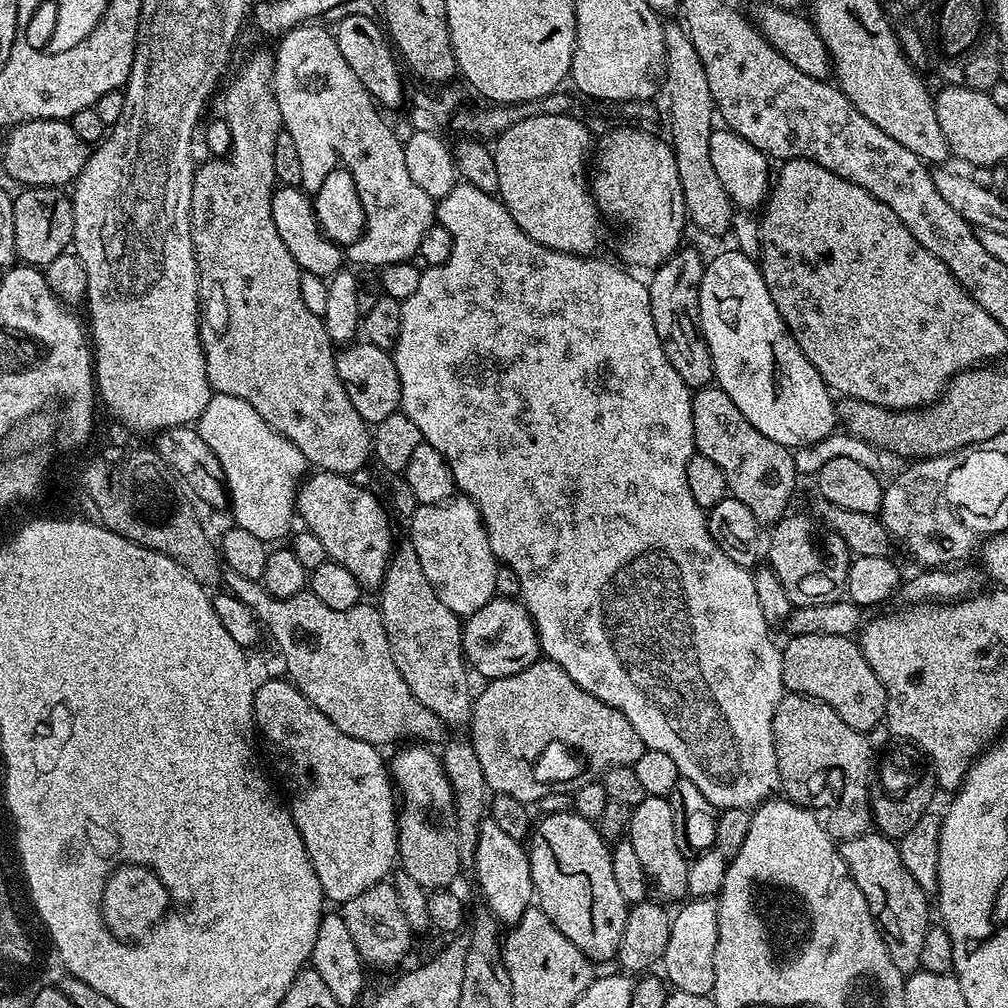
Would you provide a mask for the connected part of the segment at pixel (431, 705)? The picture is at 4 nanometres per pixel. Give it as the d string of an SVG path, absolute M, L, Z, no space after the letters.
M411 542L397 543L388 561L388 569L384 575L384 583L378 589L378 607L384 629L390 642L390 650L394 658L394 666L398 666L398 674L410 686L410 694L418 698L426 710L433 712L445 725L467 725L472 719L473 693L468 693L469 665L464 654L464 634L462 631L461 617L456 616L434 594L434 586L426 582L426 574L422 574L422 562L418 562L418 554L414 554Z

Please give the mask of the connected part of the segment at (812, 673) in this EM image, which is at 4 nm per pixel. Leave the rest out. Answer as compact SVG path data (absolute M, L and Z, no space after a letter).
M820 633L789 635L787 639L788 645L783 645L780 657L782 682L789 693L826 702L846 726L865 734L885 723L888 695L852 636Z

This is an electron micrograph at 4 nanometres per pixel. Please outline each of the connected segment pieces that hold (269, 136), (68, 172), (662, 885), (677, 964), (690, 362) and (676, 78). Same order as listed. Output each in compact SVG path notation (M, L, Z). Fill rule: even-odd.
M271 51L256 52L237 70L236 77L229 82L228 89L224 92L224 112L222 112L222 119L229 124L232 147L223 162L201 163L194 174L194 186L190 198L190 234L192 235L192 249L196 255L196 269L200 275L200 345L204 347L205 352L206 378L209 380L213 393L230 394L234 398L242 398L242 402L250 402L250 406L254 406L254 410L258 410L258 414L262 414L262 418L270 422L275 432L282 434L287 440L294 442L298 450L302 450L305 461L313 469L321 472L337 472L340 476L351 477L356 474L352 472L358 471L372 456L370 425L350 403L350 394L346 394L346 386L342 386L342 378L338 378L334 342L326 330L323 319L310 314L306 302L302 302L300 267L298 262L294 262L294 254L290 254L286 242L282 242L278 234L278 226L274 226L272 194L278 184L274 170L274 142L278 142L278 134L284 126L284 119L278 110L278 102L272 89L275 65L276 58Z
M31 120L17 124L7 133L8 141L4 144L4 172L20 186L29 188L64 188L71 185L82 174L90 153L90 146L78 134L74 134L71 123L67 120Z
M645 796L642 802L636 804L636 807L632 809L632 816L626 829L626 838L634 846L638 859L642 862L642 870L646 870L655 899L660 902L683 901L688 896L686 874L690 860L682 854L682 850L678 850L678 838L674 838L674 813L670 811L667 796Z
M692 898L681 903L671 917L670 938L662 957L663 975L675 991L707 996L714 986L714 950L718 946L717 901ZM668 975L668 976L667 976ZM672 984L673 985L672 985Z
M684 246L655 269L652 280L647 283L654 330L658 333L662 350L666 350L666 358L670 358L670 366L674 366L678 378L682 378L689 390L709 387L714 380L710 350L700 332L700 288L704 265L704 258Z
M670 22L664 24L664 79L662 81L663 95L668 95L668 116L672 119L672 136L670 143L676 154L678 178L684 191L684 211L696 223L700 232L708 236L720 236L729 231L732 226L734 205L722 182L718 182L718 174L714 170L714 162L710 162L710 138L714 131L714 105L710 94L710 82L706 82L706 70L702 66L702 58L698 58L698 50L694 50L694 42L690 42L688 30L683 23Z

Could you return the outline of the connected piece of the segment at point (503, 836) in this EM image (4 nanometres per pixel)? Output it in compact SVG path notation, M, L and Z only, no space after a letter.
M491 818L480 821L480 837L476 847L476 880L484 891L483 903L501 925L511 926L533 903L532 871L525 845L496 825Z

